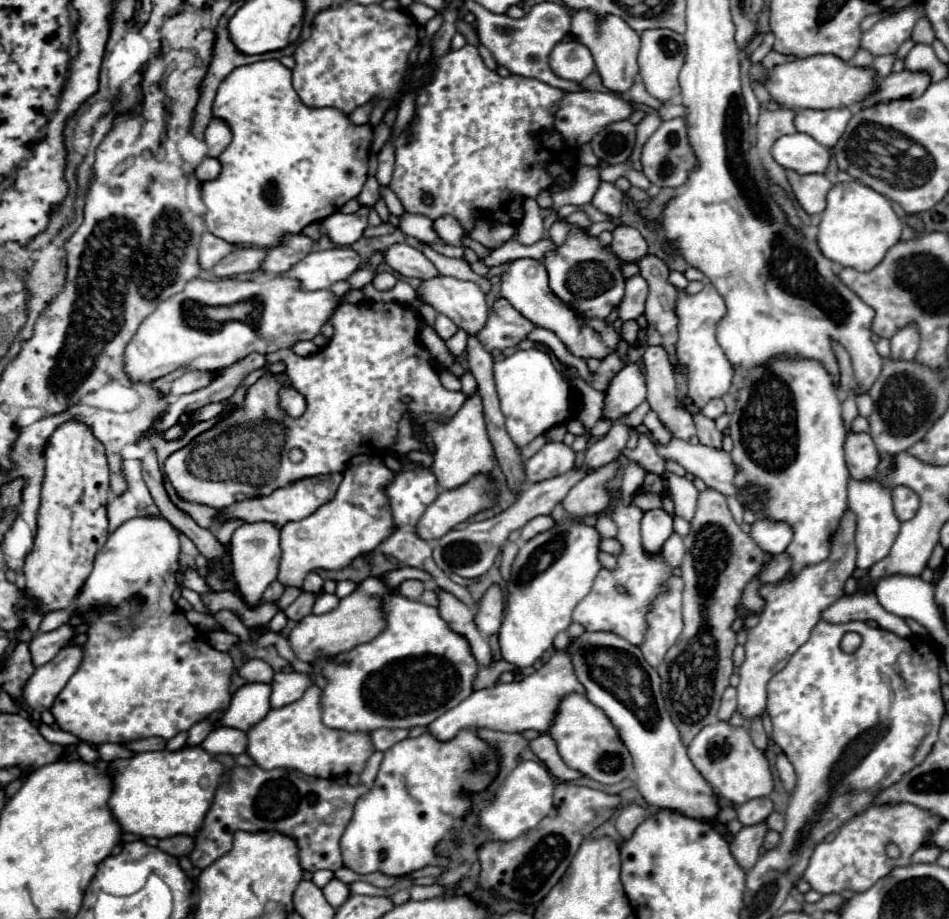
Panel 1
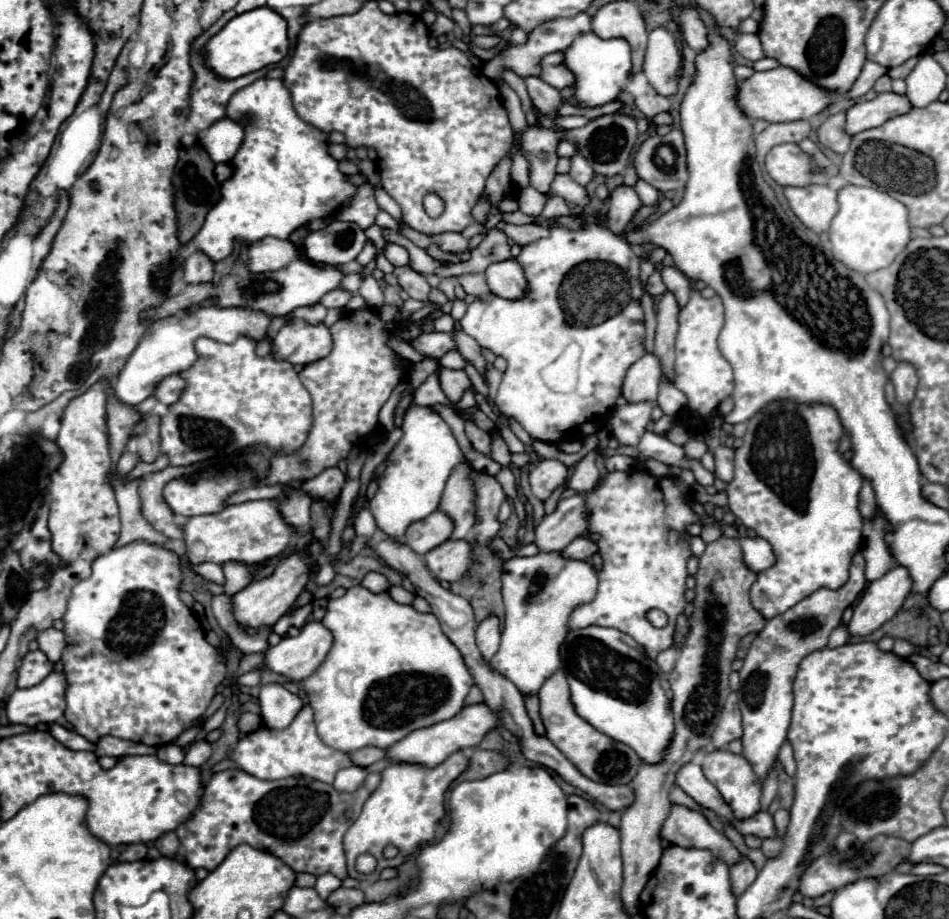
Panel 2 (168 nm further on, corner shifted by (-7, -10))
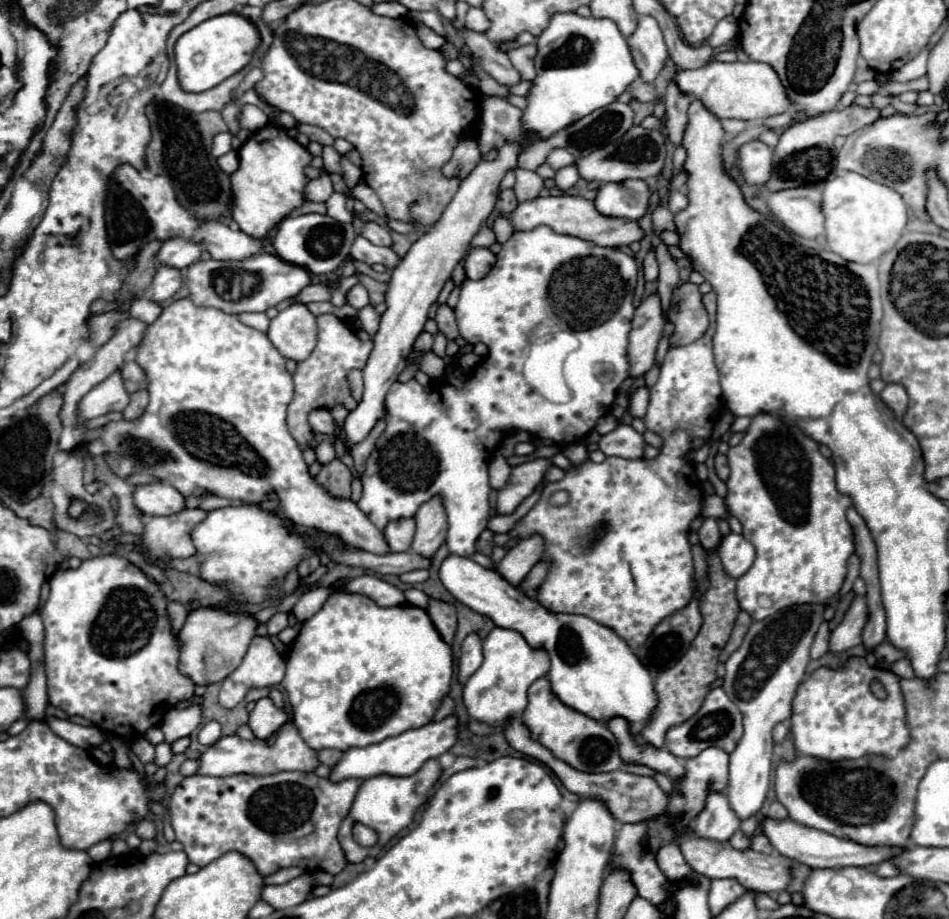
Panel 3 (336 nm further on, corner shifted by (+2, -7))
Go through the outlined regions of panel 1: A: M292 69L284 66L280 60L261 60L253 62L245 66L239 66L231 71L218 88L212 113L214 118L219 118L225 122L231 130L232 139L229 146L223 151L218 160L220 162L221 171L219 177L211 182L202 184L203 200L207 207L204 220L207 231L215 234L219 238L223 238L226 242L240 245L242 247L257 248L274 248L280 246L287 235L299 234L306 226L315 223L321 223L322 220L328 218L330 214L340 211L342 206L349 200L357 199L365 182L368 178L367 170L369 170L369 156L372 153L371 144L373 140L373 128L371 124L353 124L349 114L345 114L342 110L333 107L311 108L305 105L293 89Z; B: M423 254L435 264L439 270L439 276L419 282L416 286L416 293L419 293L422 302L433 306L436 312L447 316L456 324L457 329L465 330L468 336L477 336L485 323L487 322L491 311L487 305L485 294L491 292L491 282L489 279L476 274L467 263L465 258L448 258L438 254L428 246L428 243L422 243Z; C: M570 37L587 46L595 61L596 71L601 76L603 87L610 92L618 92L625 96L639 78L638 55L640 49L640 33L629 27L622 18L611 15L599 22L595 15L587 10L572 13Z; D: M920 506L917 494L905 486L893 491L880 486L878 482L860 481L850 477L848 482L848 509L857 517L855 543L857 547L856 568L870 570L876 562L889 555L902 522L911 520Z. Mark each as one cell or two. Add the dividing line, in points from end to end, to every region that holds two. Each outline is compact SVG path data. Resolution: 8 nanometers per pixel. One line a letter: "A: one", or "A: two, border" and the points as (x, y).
A: one
B: two, border (439, 275), (449, 275), (458, 279), (472, 281), (484, 294)
C: one
D: two, border (892, 491), (892, 510), (901, 522)

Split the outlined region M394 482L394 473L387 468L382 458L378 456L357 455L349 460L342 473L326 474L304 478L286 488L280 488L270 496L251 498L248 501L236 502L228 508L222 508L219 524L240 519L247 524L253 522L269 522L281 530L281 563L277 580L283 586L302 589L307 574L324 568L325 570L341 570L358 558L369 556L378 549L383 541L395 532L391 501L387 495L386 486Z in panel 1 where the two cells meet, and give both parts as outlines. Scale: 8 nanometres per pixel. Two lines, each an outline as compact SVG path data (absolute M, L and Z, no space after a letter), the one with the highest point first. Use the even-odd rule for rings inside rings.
M357 455L342 472L342 482L331 502L302 520L287 522L281 530L281 563L277 580L283 586L302 589L307 574L324 568L341 570L358 558L369 556L395 532L391 501L386 486L394 482L394 473L378 456Z
M342 473L326 474L321 476L312 476L312 478L304 478L286 488L280 488L270 496L251 498L248 501L236 502L228 508L222 508L220 513L219 524L226 521L233 521L240 519L247 524L253 522L269 522L275 524L279 528L283 528L287 522L302 520L307 518L310 514L317 512L321 506L333 500L334 495L337 494L337 489L342 482Z

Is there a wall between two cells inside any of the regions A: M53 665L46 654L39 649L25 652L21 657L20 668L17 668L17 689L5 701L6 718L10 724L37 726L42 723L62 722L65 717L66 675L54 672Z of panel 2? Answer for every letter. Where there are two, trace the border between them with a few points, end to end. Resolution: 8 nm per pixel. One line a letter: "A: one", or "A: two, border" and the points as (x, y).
A: two, border (53, 671), (34, 685), (17, 689)

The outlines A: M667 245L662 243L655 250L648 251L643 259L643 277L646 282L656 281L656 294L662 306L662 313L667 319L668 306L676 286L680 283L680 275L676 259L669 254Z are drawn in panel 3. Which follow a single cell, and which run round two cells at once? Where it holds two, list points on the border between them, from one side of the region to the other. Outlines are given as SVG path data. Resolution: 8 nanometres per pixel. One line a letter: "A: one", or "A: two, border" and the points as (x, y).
A: two, border (654, 250), (657, 262), (656, 280)

